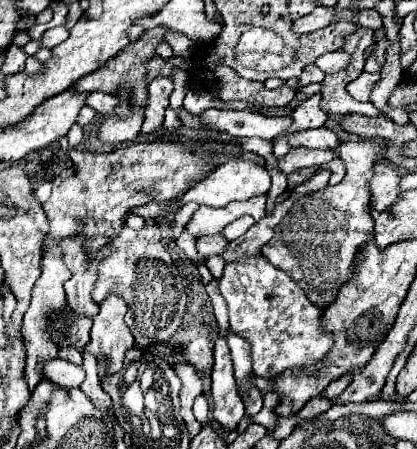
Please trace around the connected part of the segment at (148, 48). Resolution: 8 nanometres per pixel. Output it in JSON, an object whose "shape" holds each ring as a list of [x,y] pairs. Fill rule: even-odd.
{"shape":[[[154,28],[154,30],[146,30],[142,32],[142,36],[136,40],[136,42],[130,42],[128,46],[124,46],[116,58],[110,58],[108,62],[104,62],[96,72],[92,72],[90,76],[84,76],[82,80],[76,80],[70,88],[74,92],[92,92],[92,90],[102,90],[102,92],[108,92],[108,94],[114,94],[118,90],[120,84],[134,84],[134,98],[136,98],[136,104],[140,106],[146,106],[148,102],[148,92],[144,88],[144,78],[146,78],[146,70],[144,70],[144,62],[154,58],[154,50],[158,46],[158,42],[162,40],[162,34],[164,30],[160,28]]]}

